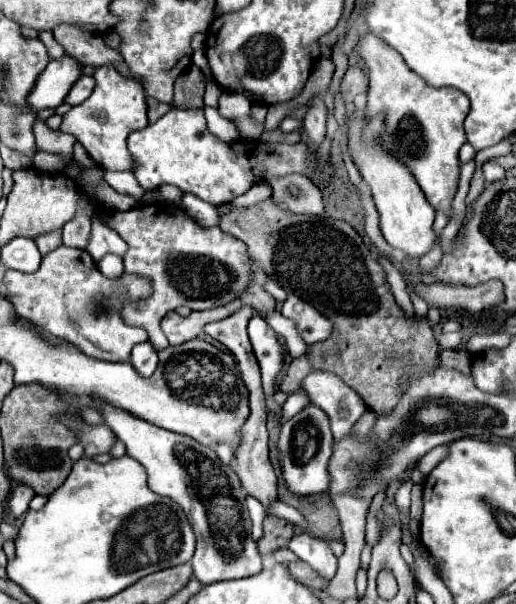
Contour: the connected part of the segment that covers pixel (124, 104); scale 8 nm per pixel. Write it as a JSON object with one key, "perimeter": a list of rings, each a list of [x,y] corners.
{"perimeter":[[[114,64],[100,66],[94,74],[96,88],[88,100],[84,100],[80,106],[74,106],[68,114],[64,114],[64,122],[60,126],[62,132],[68,132],[76,136],[76,140],[86,148],[86,152],[94,158],[94,162],[102,170],[134,170],[134,158],[130,158],[130,152],[126,148],[126,138],[134,130],[142,130],[148,126],[148,106],[146,106],[146,94],[142,82],[134,78],[122,76]]]}

